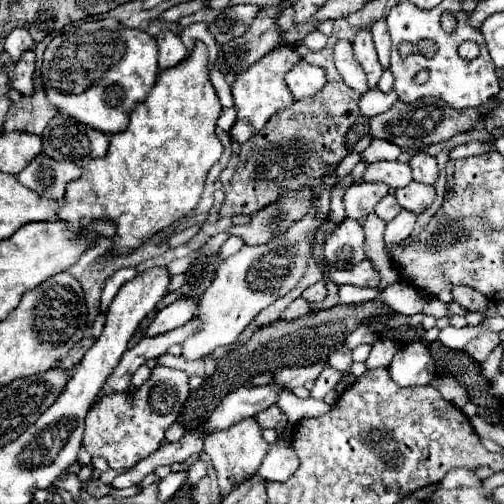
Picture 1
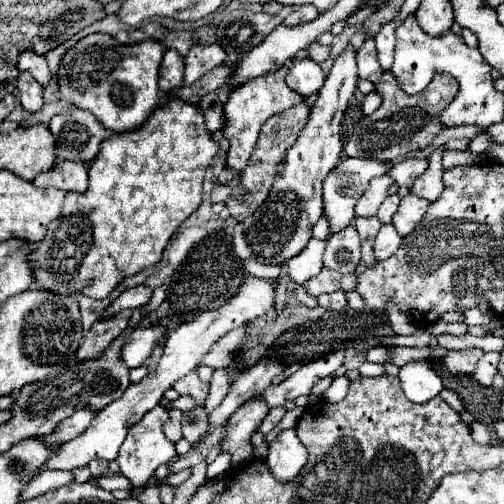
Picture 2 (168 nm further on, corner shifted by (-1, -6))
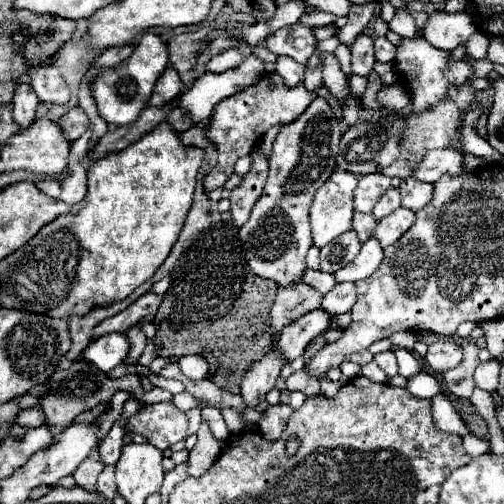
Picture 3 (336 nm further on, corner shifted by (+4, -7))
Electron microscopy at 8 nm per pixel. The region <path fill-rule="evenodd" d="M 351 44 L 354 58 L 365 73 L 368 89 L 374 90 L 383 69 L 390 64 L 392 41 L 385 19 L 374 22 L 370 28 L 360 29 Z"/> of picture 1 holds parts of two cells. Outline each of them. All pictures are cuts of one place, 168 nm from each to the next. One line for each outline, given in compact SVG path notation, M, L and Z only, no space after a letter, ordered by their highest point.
M385 19L374 22L369 31L373 38L375 51L377 52L378 61L382 65L382 69L389 68L392 41Z
M369 28L360 29L351 44L354 58L356 58L365 73L368 89L374 90L378 87L378 81L382 76L383 69L378 61L378 55L375 51Z

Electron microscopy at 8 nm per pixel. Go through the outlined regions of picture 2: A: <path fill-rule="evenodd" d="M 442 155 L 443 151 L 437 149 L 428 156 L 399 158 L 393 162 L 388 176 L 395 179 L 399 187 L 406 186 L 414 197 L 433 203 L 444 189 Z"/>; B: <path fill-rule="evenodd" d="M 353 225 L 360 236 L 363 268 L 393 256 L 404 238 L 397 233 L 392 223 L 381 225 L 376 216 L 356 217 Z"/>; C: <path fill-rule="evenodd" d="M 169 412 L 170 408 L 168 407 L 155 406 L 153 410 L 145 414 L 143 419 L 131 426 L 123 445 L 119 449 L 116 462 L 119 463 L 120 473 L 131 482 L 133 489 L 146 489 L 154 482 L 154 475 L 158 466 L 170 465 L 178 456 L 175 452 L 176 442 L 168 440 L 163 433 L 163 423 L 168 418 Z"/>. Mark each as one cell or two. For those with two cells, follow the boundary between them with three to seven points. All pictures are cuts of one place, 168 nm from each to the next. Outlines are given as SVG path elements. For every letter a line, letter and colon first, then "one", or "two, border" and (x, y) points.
A: two, border (427, 156), (429, 165), (408, 188)
B: two, border (381, 225), (372, 242), (373, 260), (375, 262)
C: one

